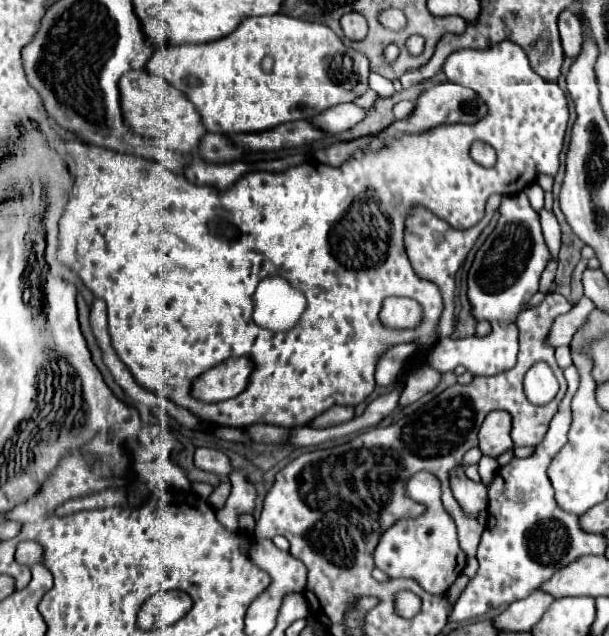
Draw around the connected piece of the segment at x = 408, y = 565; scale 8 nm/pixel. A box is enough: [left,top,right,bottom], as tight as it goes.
[373,499,465,595]

